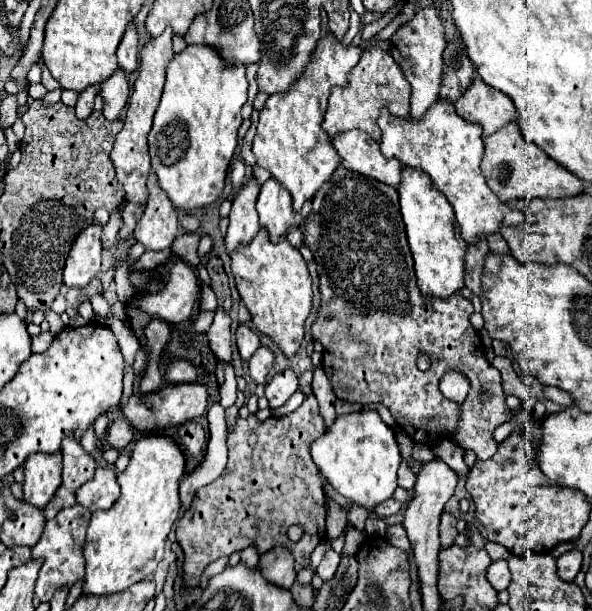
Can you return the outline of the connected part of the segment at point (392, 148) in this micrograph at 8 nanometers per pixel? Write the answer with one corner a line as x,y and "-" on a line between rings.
438,98
432,108
424,112
422,118
398,118
386,108
380,110
378,126
382,130
380,148
386,158
398,158
404,166
420,168
430,174
434,186
448,198
454,208
456,222
460,226
462,238
468,244
476,242
476,234
492,234
500,230
502,224
502,202
488,188
482,172
480,160
484,152
482,128
480,124
466,122
454,110
454,104
446,98

